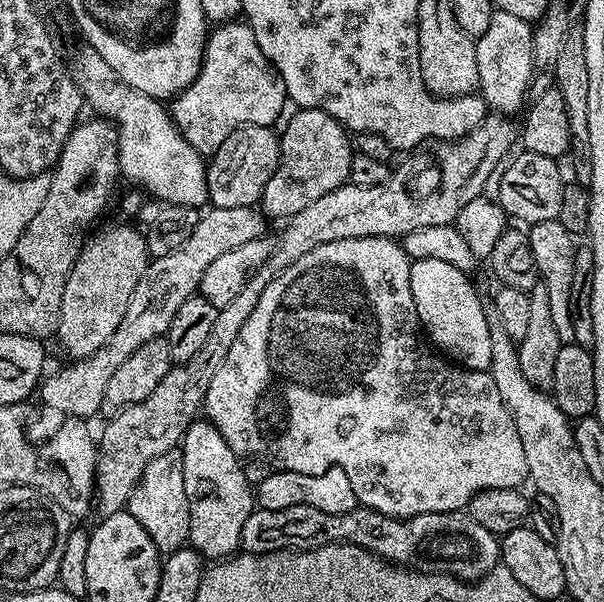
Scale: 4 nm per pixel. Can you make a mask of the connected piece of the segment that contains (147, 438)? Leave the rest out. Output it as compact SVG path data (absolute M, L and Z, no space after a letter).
M489 113L486 114L483 122L480 123L475 129L471 129L471 133L464 135L462 139L454 139L452 141L445 141L440 144L441 152L438 153L437 159L433 159L430 163L425 163L422 167L401 167L390 174L387 181L383 181L383 185L355 185L354 183L346 182L343 185L339 185L339 189L331 189L331 193L327 193L323 197L319 197L319 201L315 201L311 205L307 205L307 209L299 209L299 213L290 215L288 219L284 220L283 226L285 227L281 231L281 236L276 236L273 244L273 251L267 257L267 261L263 261L263 265L260 269L247 282L244 283L243 289L239 291L238 296L234 300L229 301L227 305L218 308L218 313L215 317L215 322L211 325L210 335L206 338L206 343L199 349L198 353L195 353L194 357L188 359L185 363L174 364L170 367L167 376L163 377L163 380L159 381L158 388L154 390L146 401L139 402L137 405L128 406L127 409L121 411L117 415L112 416L106 423L108 423L101 435L99 433L98 442L98 454L96 463L96 473L94 475L94 486L95 486L95 511L98 511L98 516L104 517L106 515L113 515L116 511L126 510L131 493L137 487L138 480L141 479L143 469L155 459L155 457L162 456L163 453L174 450L184 438L187 428L192 424L200 414L202 410L204 399L207 393L208 385L211 385L211 380L215 377L216 370L219 369L223 363L227 352L231 349L231 345L234 344L235 337L239 335L239 331L243 327L243 321L251 315L251 309L255 309L255 305L259 305L259 297L263 297L263 289L267 289L267 285L271 285L271 281L275 277L279 277L279 273L283 273L291 265L295 265L295 261L299 261L299 257L307 257L307 253L311 253L311 249L319 249L319 245L324 243L330 243L331 241L343 241L344 239L362 239L363 237L383 237L384 239L397 239L403 237L407 233L415 233L415 229L431 229L431 225L453 225L456 224L457 218L459 217L459 209L463 209L463 205L469 204L470 201L482 198L487 181L491 177L491 173L495 173L499 168L510 158L511 152L518 146L519 143L519 127L515 122L512 123L513 119L508 114L500 113Z

